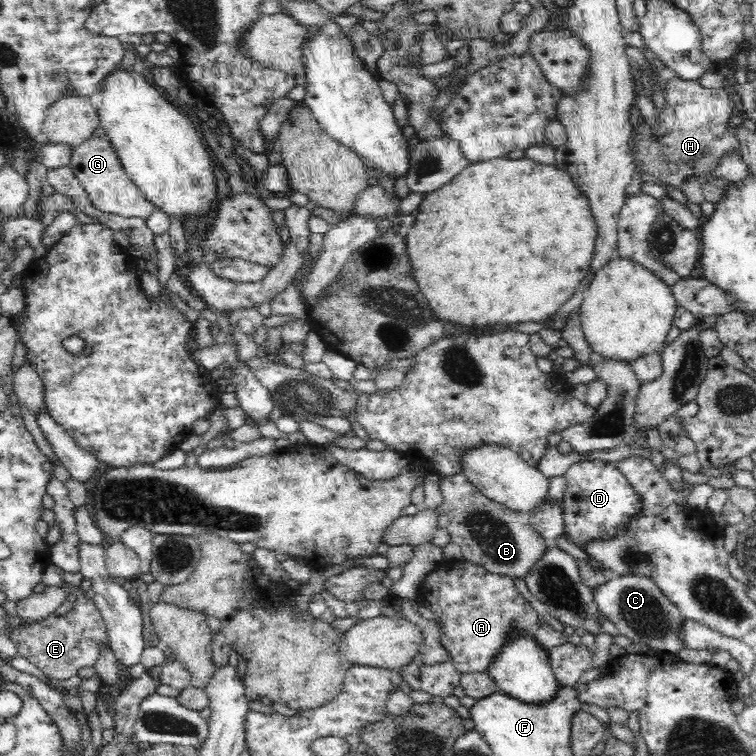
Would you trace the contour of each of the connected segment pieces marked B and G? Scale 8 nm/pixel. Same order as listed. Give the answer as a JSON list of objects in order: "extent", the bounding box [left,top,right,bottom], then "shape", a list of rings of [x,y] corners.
[{"extent":[436,472,551,580],"shape":[[[461,472],[439,481],[442,504],[436,508],[438,526],[450,532],[450,539],[462,546],[464,560],[483,566],[488,572],[524,580],[534,570],[551,543],[542,539],[530,523],[530,515],[511,511],[482,494]]]},{"extent":[67,136,154,221],"shape":[[[92,136],[84,140],[78,148],[73,149],[67,167],[73,170],[82,188],[87,192],[90,204],[98,210],[108,214],[118,214],[124,218],[143,218],[145,221],[154,211],[154,204],[142,196],[138,186],[126,174],[118,153],[108,138]]]}]

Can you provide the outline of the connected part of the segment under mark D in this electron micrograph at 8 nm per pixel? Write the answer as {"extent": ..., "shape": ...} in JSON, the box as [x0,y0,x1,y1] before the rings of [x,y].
{"extent":[563,459,641,546],"shape":[[[598,459],[582,460],[572,464],[566,472],[566,485],[563,498],[563,531],[570,540],[582,546],[590,539],[608,539],[621,535],[632,522],[632,518],[641,514],[641,500],[633,485],[618,470],[616,463],[608,463]]]}

